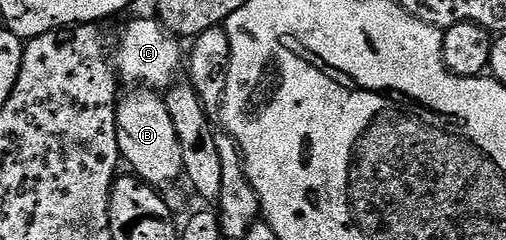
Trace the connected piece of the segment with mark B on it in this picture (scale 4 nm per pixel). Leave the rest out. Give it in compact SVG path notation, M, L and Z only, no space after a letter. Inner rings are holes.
M131 89L127 96L118 100L115 108L115 124L117 125L117 145L122 162L127 163L132 172L144 183L156 189L163 189L166 183L183 175L181 161L181 145L177 141L177 133L173 129L173 121L169 118L169 109L162 98L159 99L154 90Z

